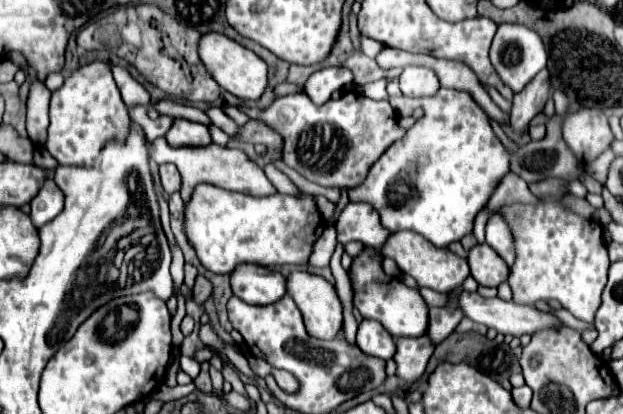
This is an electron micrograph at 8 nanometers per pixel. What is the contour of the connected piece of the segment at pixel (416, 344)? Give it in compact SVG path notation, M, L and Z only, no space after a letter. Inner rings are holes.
M422 334L418 338L396 338L396 346L398 346L394 354L394 360L398 362L396 374L406 382L418 380L424 374L426 364L434 352L428 334Z

